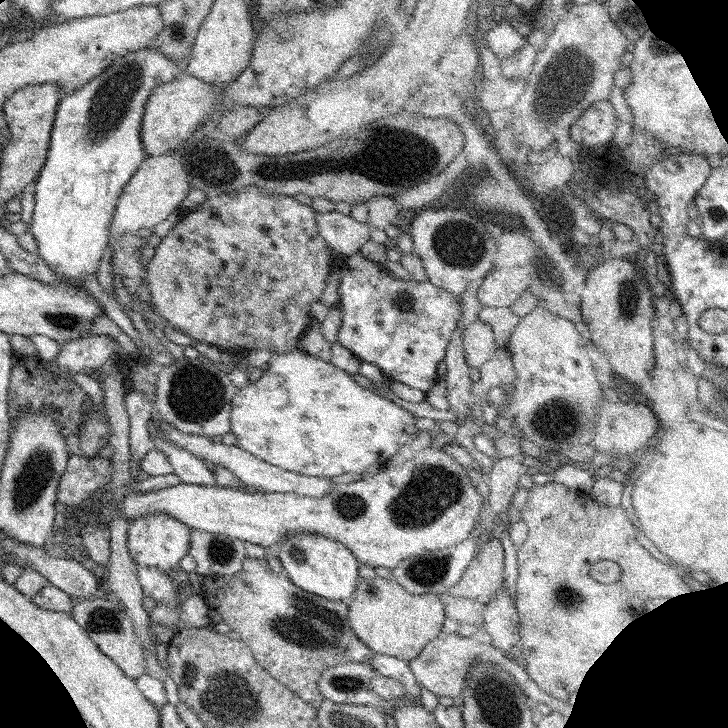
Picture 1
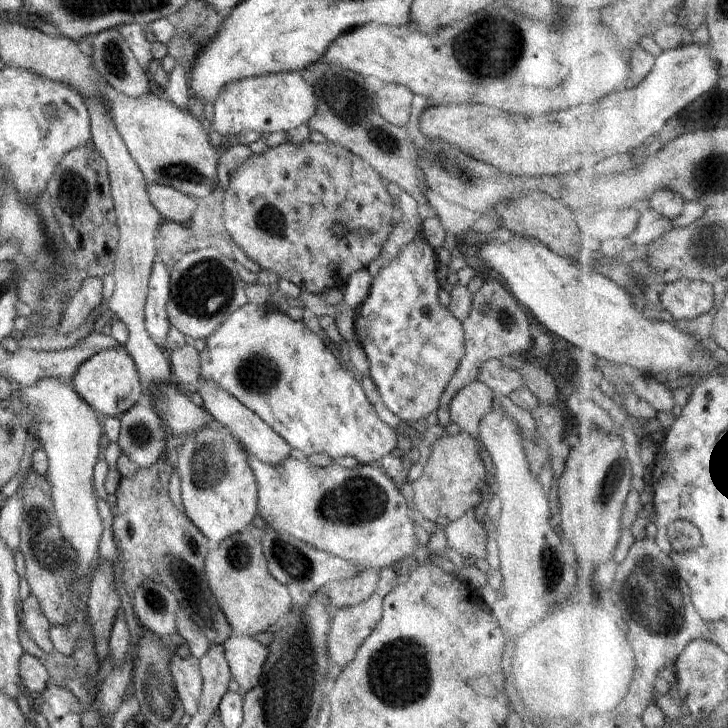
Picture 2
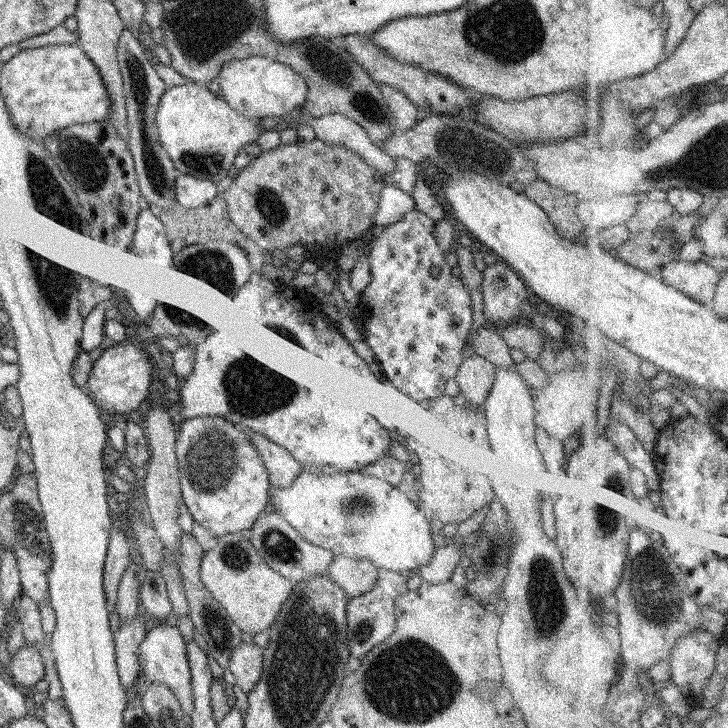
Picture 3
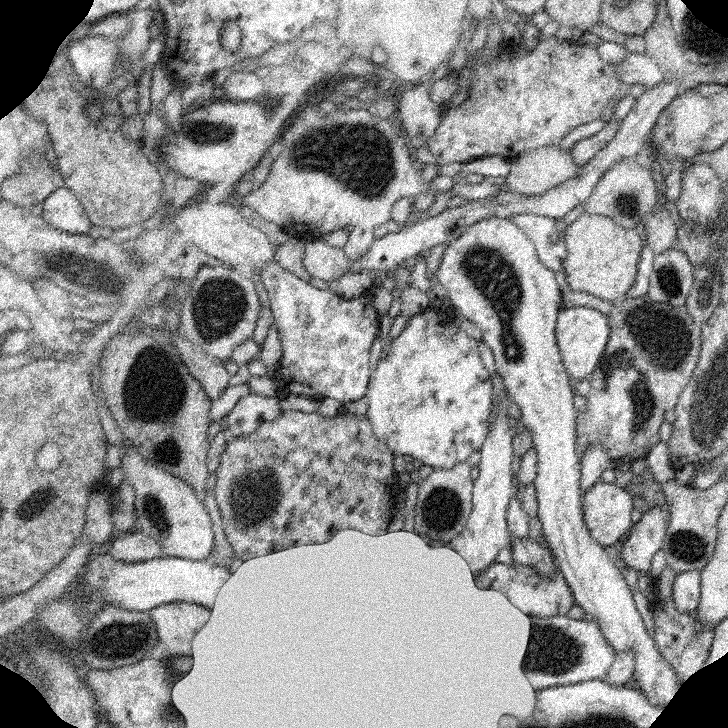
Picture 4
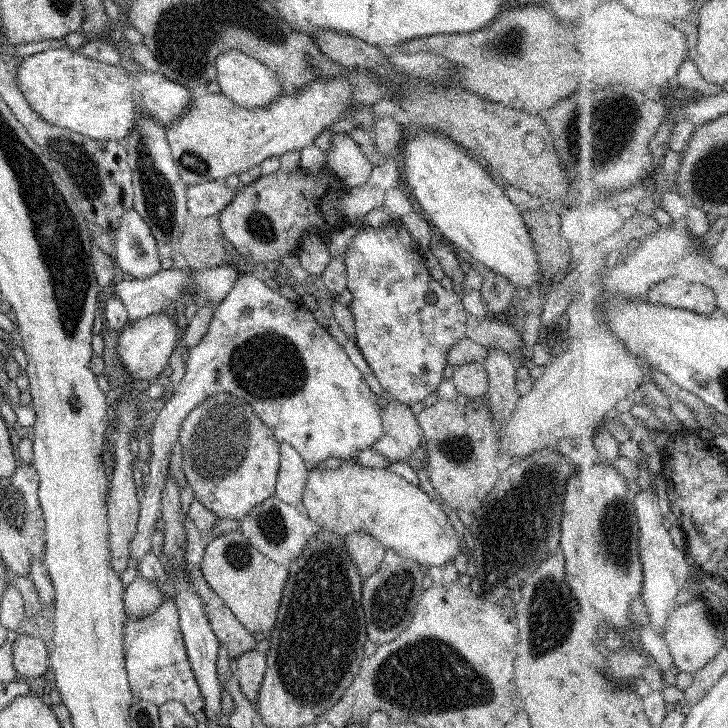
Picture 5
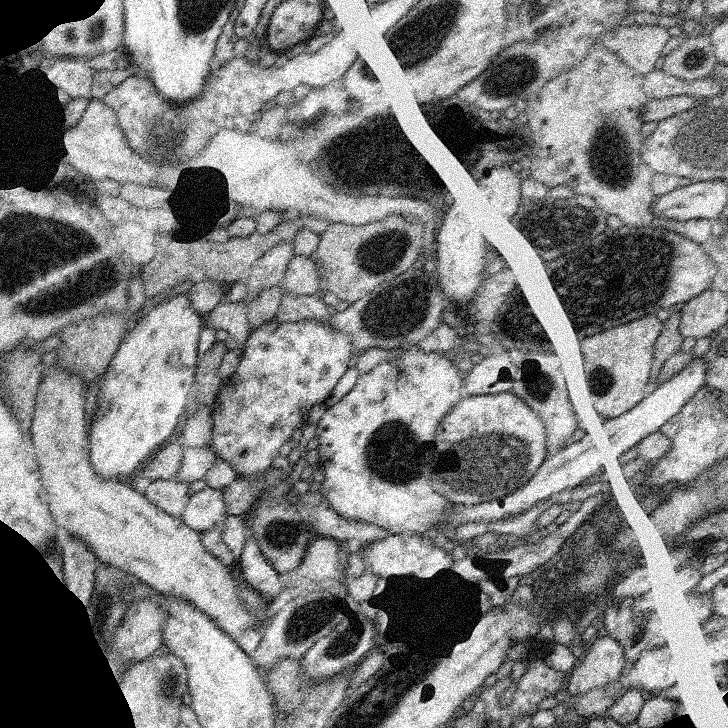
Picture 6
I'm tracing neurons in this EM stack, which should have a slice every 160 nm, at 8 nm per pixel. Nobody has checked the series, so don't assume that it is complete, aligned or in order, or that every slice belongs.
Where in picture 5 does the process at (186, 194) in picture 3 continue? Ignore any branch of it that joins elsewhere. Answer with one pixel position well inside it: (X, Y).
(209, 200)

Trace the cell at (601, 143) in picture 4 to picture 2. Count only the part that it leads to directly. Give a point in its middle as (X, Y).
(350, 626)

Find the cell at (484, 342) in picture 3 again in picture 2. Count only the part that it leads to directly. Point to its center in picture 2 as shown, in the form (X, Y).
(503, 381)

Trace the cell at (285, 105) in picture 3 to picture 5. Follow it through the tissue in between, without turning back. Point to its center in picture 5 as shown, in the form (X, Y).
(249, 84)

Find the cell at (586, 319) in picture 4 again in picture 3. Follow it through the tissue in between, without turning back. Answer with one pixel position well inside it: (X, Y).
(224, 482)

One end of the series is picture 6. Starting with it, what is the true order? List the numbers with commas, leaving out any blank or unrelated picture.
6, 5, 3, 2, 1, 4

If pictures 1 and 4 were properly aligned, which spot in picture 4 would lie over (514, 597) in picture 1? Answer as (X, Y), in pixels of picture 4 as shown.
(545, 154)

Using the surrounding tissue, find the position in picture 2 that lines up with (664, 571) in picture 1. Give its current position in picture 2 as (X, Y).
(492, 705)

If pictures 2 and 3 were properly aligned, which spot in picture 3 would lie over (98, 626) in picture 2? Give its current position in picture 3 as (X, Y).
(96, 630)

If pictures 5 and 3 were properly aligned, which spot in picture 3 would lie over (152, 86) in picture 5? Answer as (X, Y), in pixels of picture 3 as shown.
(156, 76)

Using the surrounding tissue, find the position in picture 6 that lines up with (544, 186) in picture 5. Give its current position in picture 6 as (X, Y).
(115, 292)

